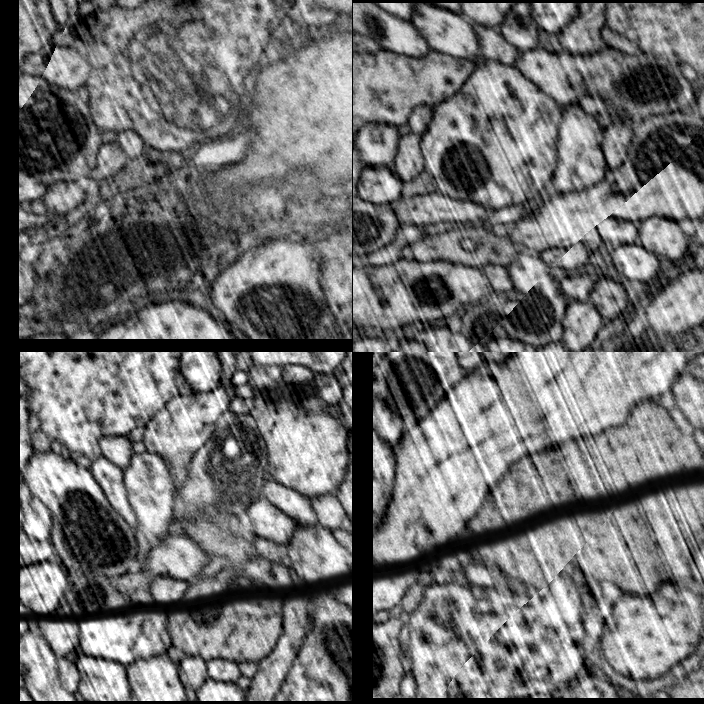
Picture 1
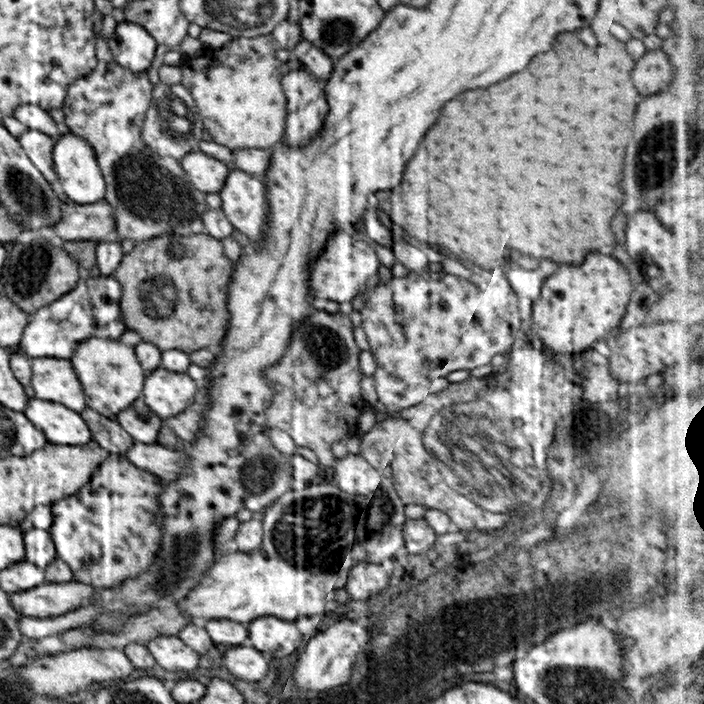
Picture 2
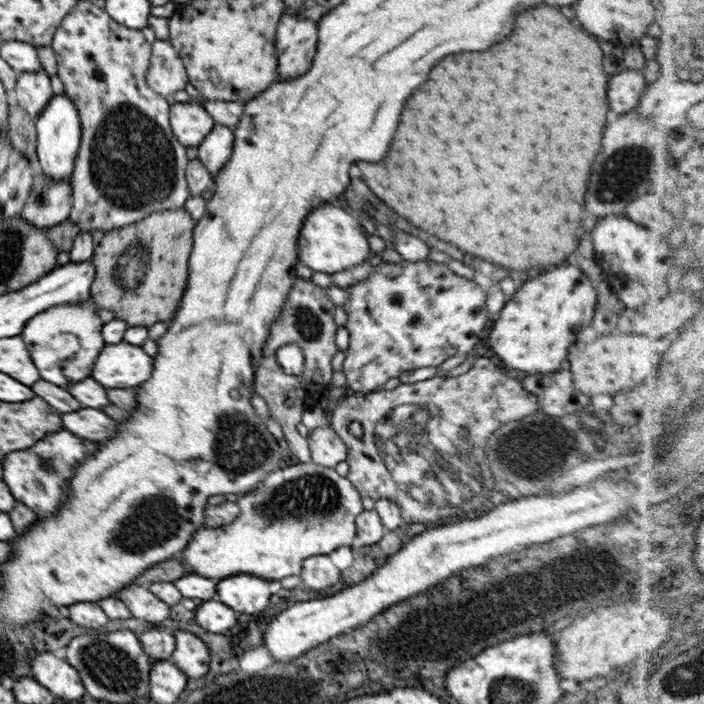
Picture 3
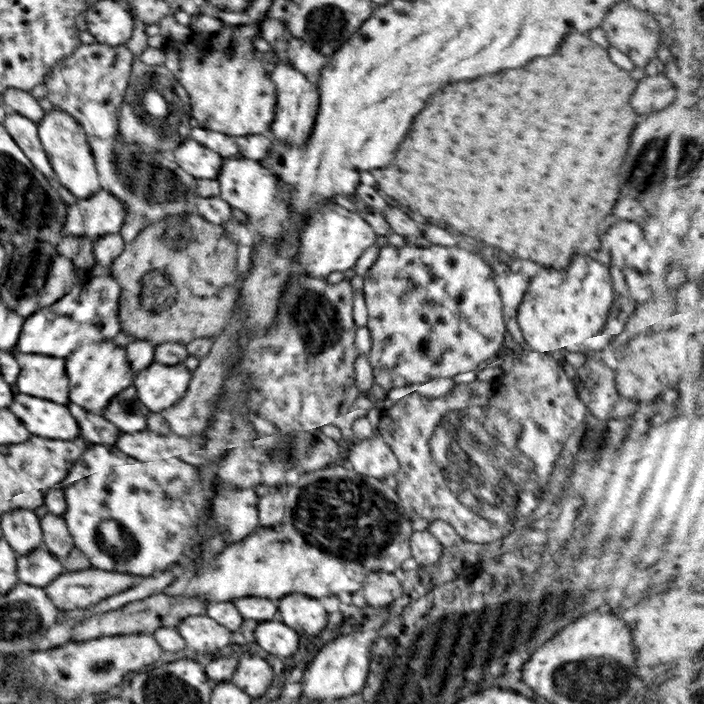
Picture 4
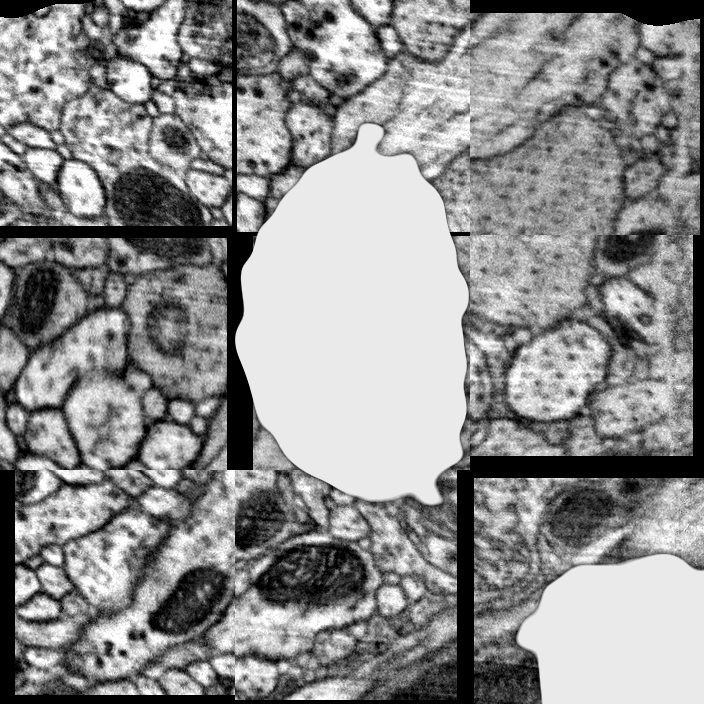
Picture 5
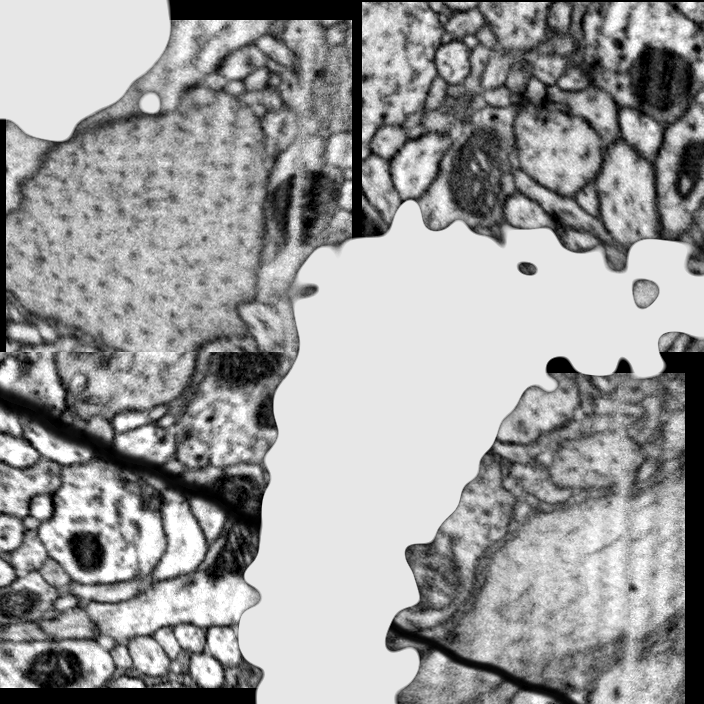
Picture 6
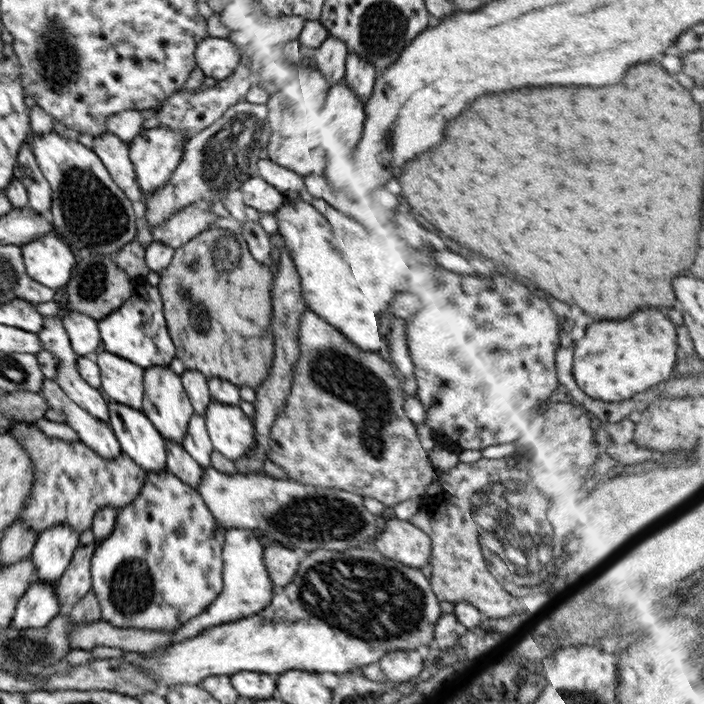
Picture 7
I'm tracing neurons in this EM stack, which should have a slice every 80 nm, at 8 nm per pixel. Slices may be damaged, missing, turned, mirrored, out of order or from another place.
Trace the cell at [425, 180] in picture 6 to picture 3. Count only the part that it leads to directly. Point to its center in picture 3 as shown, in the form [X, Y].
[58, 134]

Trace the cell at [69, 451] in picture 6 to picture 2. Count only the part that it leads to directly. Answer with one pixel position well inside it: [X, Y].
[59, 426]

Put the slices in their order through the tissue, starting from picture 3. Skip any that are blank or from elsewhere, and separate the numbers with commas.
3, 5, 2, 4, 1, 7, 6

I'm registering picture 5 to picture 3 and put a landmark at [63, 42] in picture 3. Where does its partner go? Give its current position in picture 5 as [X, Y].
[69, 121]

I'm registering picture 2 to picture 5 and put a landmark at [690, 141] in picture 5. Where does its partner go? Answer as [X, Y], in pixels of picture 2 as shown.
[692, 41]

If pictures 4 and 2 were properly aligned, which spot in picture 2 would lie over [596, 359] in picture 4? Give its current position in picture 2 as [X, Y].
[591, 351]

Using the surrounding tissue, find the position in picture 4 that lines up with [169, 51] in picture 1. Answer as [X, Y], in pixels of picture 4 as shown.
[473, 444]

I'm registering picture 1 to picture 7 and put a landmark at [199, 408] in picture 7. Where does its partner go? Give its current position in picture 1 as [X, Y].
[195, 694]

